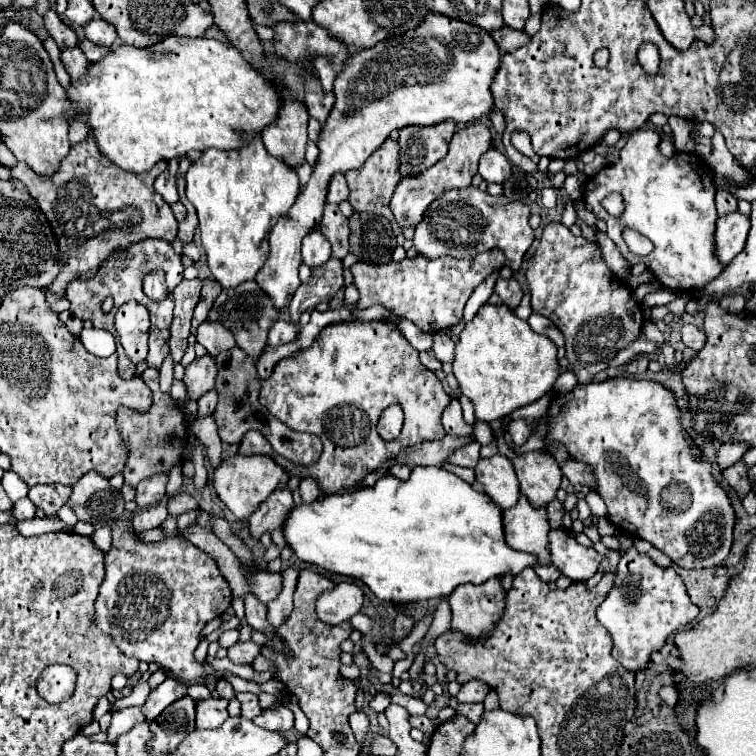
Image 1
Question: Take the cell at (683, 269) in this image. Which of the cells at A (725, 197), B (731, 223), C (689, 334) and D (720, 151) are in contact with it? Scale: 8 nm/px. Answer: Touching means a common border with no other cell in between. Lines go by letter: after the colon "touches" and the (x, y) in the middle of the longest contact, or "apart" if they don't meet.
A: touches (715, 202)
B: touches (713, 244)
C: apart
D: touches (709, 166)

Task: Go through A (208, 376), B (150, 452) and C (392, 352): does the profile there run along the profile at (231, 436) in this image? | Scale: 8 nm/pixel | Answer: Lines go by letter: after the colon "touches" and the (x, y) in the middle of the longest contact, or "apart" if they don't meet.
A: touches (216, 371)
B: apart
C: touches (286, 426)

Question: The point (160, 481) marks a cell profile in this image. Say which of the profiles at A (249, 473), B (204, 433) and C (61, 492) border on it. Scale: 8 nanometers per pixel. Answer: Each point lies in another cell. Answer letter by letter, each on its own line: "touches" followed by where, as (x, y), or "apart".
A: apart
B: apart
C: apart

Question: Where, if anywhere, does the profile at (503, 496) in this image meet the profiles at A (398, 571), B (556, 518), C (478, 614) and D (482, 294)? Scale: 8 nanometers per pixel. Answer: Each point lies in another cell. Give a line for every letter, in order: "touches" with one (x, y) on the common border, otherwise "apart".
A: touches (490, 498)
B: apart
C: apart
D: apart

